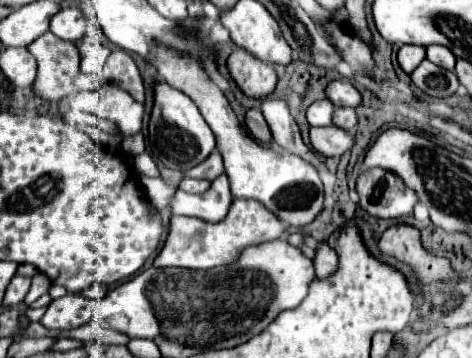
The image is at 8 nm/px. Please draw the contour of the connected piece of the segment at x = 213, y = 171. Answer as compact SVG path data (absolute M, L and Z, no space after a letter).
M213 151L203 163L199 163L197 167L193 167L191 171L187 171L189 177L195 179L209 179L215 181L215 177L219 177L219 173L223 173L223 161L221 155L217 151Z

